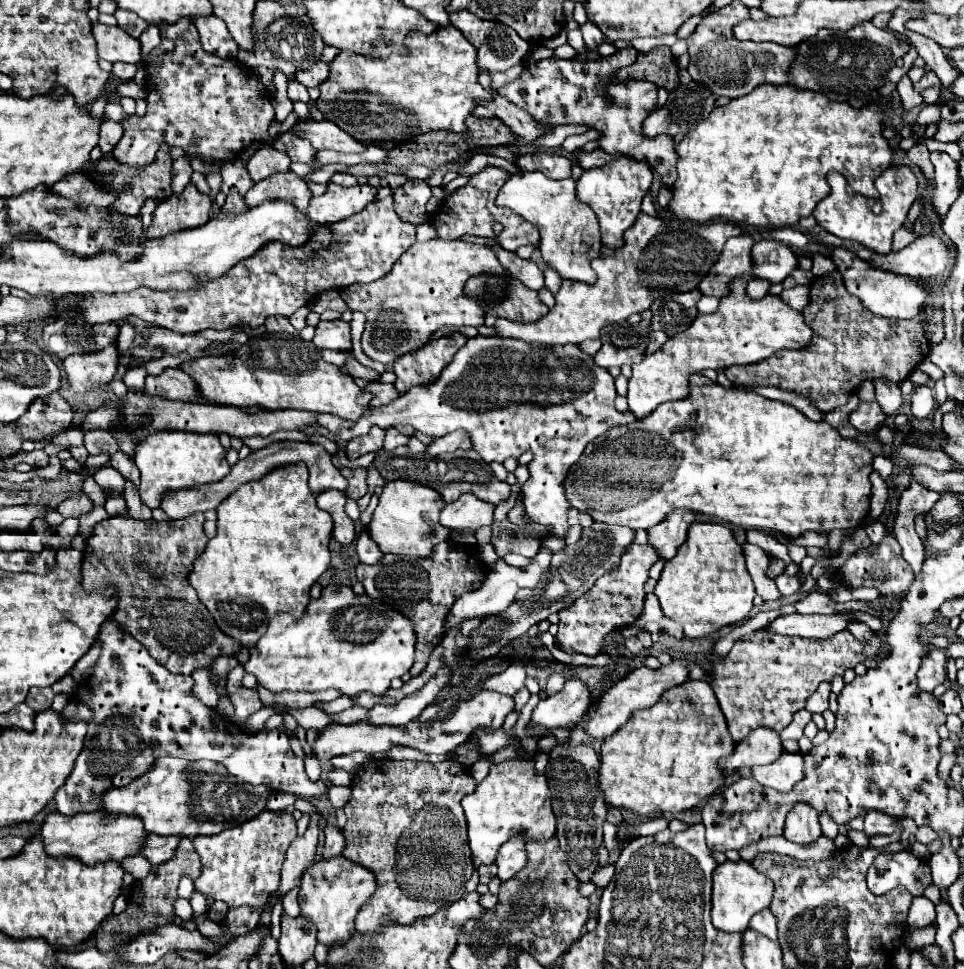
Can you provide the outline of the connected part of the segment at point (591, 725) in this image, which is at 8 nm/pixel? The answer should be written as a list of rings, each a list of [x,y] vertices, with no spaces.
[[[674,660],[670,662],[668,666],[660,668],[660,670],[650,670],[650,668],[640,668],[640,670],[634,670],[630,672],[626,678],[622,678],[620,682],[616,682],[604,696],[602,700],[598,702],[598,706],[590,706],[586,716],[588,716],[588,722],[584,726],[586,734],[592,738],[592,740],[604,740],[606,736],[610,736],[618,726],[622,726],[628,718],[630,718],[630,712],[638,710],[638,708],[648,708],[652,706],[662,692],[670,690],[672,686],[676,684],[682,684],[688,680],[688,668],[686,668],[686,660]]]

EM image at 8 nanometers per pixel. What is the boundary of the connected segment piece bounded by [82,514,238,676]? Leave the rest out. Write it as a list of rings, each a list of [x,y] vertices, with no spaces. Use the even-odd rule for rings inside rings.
[[[192,514],[184,520],[134,520],[130,516],[114,516],[96,524],[94,534],[86,540],[84,564],[82,564],[82,584],[86,590],[96,586],[116,586],[118,588],[118,610],[114,612],[114,620],[150,650],[150,656],[168,668],[174,674],[190,676],[198,668],[206,668],[218,656],[234,656],[238,654],[238,640],[224,634],[206,606],[198,600],[196,590],[188,584],[188,574],[194,566],[194,560],[206,548],[206,534],[202,530],[204,514]]]

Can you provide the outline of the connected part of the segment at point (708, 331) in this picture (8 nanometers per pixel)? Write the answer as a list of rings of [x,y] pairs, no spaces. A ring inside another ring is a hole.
[[[736,278],[732,282],[732,294],[720,300],[720,308],[714,314],[700,314],[686,332],[682,332],[682,356],[672,356],[670,352],[666,352],[664,348],[646,356],[642,364],[634,364],[632,366],[632,378],[628,380],[628,406],[630,412],[636,418],[644,418],[648,416],[656,406],[660,406],[662,402],[668,400],[684,400],[690,394],[690,386],[688,386],[688,378],[690,374],[702,372],[702,370],[724,370],[728,366],[734,364],[754,364],[760,362],[768,356],[772,356],[774,352],[782,350],[782,348],[790,348],[790,350],[802,350],[812,342],[812,328],[806,326],[804,318],[800,312],[792,310],[788,304],[782,302],[780,296],[772,296],[768,294],[762,300],[752,300],[746,294],[746,280],[744,278]]]

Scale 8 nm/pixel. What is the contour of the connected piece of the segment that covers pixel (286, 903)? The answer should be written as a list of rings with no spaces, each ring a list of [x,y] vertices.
[[[292,888],[286,898],[282,900],[282,906],[284,906],[284,912],[288,912],[290,916],[298,916],[300,914],[300,908],[298,908],[298,888]]]

